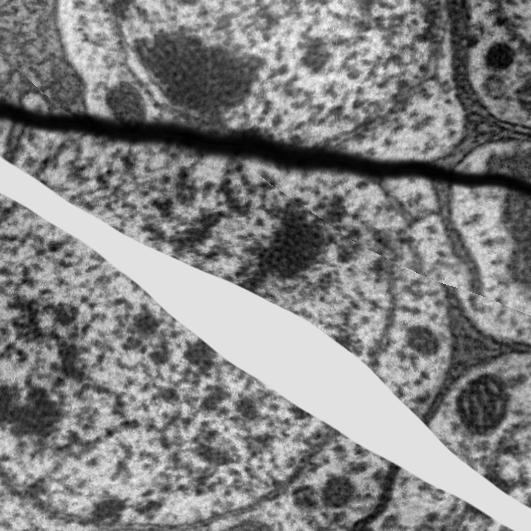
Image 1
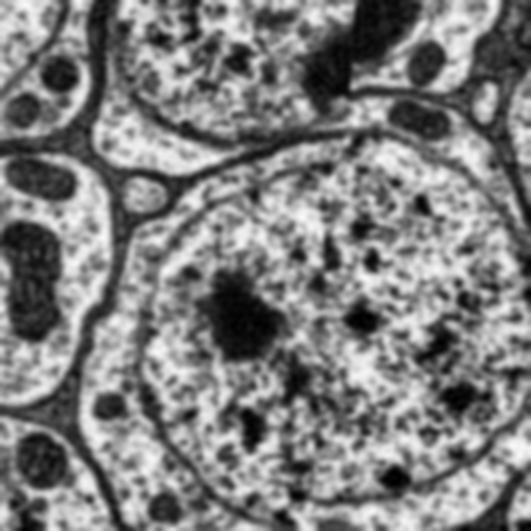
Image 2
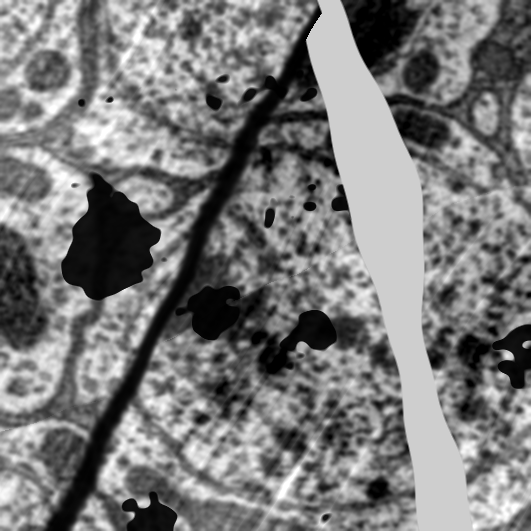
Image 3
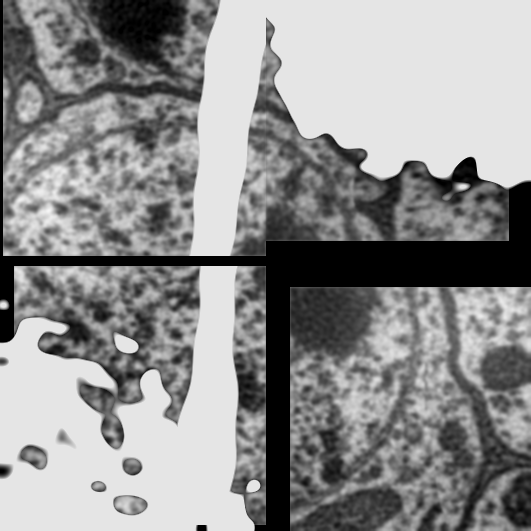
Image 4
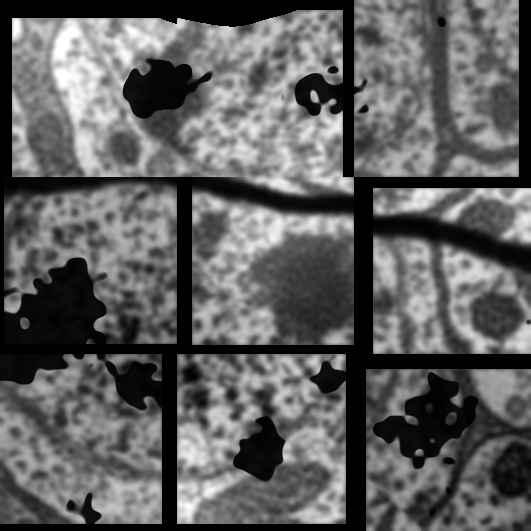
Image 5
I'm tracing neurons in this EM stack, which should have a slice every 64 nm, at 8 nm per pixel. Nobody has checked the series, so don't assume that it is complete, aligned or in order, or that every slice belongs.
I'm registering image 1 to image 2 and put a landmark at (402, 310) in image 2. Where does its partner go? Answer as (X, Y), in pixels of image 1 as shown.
(103, 316)

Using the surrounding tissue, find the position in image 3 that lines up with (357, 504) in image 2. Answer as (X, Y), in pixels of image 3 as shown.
(342, 514)

